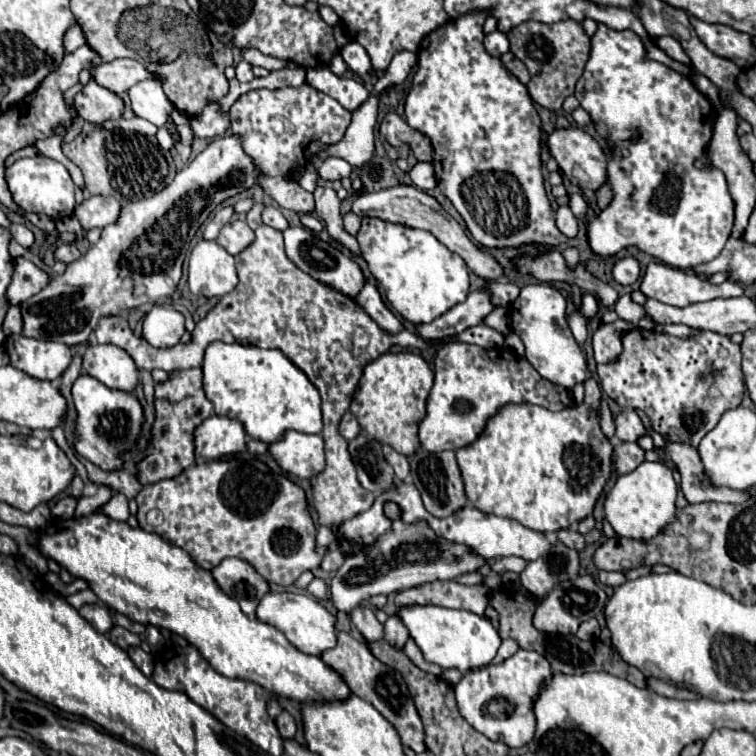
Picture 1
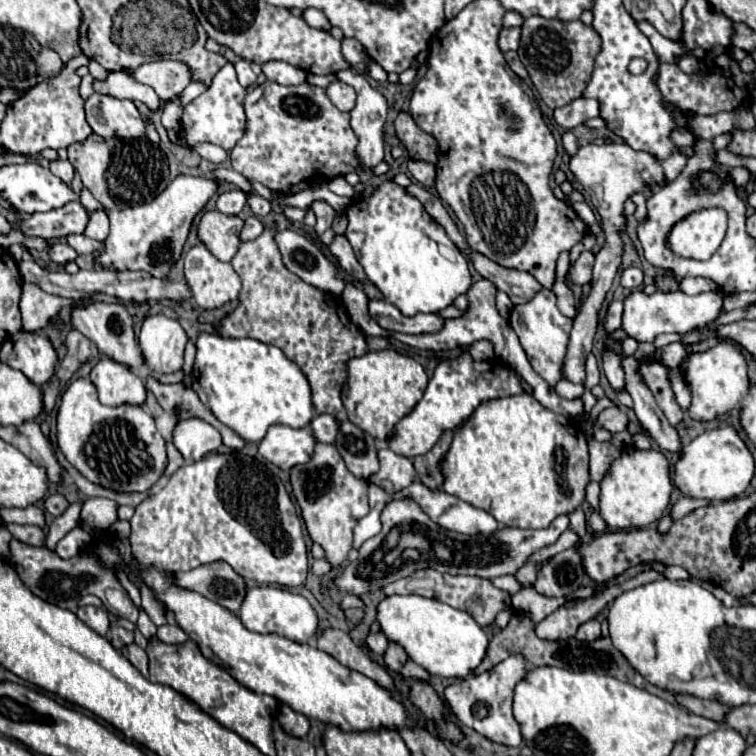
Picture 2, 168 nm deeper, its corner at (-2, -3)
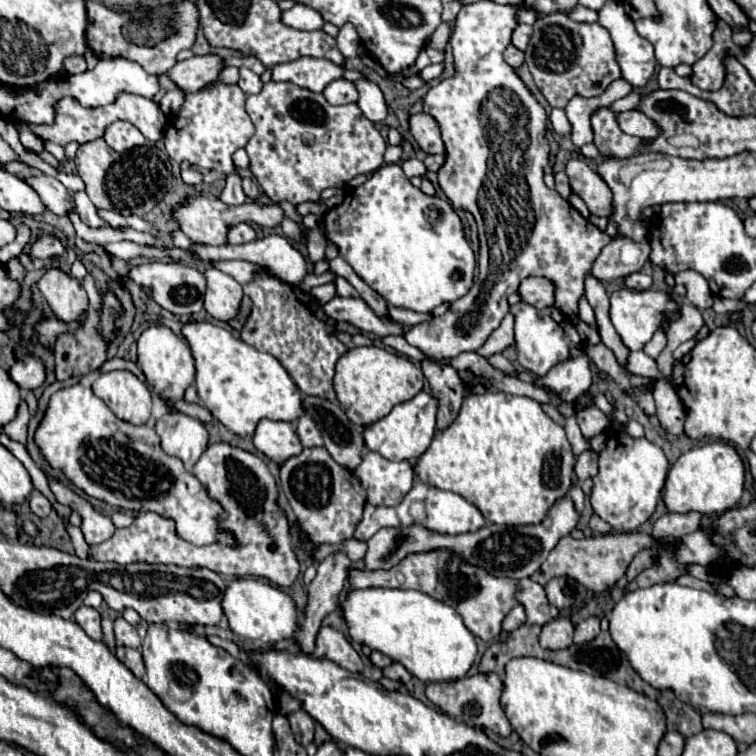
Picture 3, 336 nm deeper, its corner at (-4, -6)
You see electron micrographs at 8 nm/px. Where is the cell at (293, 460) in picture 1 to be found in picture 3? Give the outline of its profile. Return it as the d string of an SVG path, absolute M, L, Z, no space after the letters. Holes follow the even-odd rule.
M269 419L259 421L253 435L253 445L257 451L261 451L267 459L275 461L277 465L285 463L291 457L297 457L303 451L293 423Z

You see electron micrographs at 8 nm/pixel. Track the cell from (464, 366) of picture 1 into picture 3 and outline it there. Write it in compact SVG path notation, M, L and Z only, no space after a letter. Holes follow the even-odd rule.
M421 391L411 401L395 405L393 411L387 417L383 417L381 421L365 427L363 437L365 437L367 449L377 451L385 459L391 459L391 461L403 461L403 459L421 457L427 451L427 447L431 445L433 437L435 437L437 409L439 409L439 401L429 391Z

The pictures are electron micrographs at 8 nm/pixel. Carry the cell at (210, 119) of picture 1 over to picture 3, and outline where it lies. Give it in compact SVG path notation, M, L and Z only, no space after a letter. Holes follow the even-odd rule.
M215 85L213 89L207 91L197 91L197 93L185 93L187 99L181 107L181 111L175 115L175 119L169 121L165 129L165 149L171 159L183 163L187 161L189 165L197 167L211 167L217 171L227 173L227 185L221 191L219 199L225 205L243 205L247 201L243 187L241 187L241 177L233 171L233 161L231 155L235 149L245 147L245 143L253 137L255 127L245 113L245 93L237 85Z

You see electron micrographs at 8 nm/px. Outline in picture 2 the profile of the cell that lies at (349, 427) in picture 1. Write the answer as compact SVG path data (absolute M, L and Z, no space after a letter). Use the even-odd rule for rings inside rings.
M317 414L313 416L311 424L311 434L313 438L317 438L317 442L327 442L331 444L339 432L339 424L337 424L337 418L331 416L331 414Z

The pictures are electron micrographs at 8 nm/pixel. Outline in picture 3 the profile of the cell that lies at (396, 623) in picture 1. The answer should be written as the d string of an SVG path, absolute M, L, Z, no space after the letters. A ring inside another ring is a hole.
M391 663L389 667L383 669L383 675L389 679L395 679L395 681L403 681L403 683L407 683L411 679L411 673L401 663Z

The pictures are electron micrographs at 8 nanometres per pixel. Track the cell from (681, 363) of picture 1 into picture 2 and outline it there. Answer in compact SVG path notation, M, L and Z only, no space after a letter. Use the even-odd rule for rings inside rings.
M655 360L653 362L641 362L641 374L643 374L647 386L651 388L651 392L655 394L655 400L657 400L659 408L667 416L669 424L677 426L683 420L685 412L675 402L669 378L667 378L667 370L669 368L665 364L659 364Z

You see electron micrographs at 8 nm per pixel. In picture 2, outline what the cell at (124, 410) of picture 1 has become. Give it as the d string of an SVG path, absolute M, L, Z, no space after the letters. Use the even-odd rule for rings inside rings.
M77 378L61 396L57 410L57 446L71 466L75 466L89 482L115 492L145 492L159 482L167 468L167 448L163 436L155 428L155 420L141 406L105 406L97 398L95 386L87 378Z

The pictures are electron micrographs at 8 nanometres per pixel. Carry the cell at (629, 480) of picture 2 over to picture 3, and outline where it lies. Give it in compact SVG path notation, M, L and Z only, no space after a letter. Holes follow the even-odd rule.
M611 433L605 451L599 453L599 473L593 477L593 491L591 491L593 511L619 533L639 529L645 521L649 521L649 517L657 509L657 503L661 501L661 489L665 487L667 471L669 461L661 447L649 443L647 439L633 439L627 433Z

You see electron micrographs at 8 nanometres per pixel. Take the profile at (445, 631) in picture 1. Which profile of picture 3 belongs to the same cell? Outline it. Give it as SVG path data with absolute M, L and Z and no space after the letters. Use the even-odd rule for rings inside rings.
M355 589L341 609L353 641L387 653L421 681L461 679L477 657L475 635L465 627L463 617L425 593L403 589Z

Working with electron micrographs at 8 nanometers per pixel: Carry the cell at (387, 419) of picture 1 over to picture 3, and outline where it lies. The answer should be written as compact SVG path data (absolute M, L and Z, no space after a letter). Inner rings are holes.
M353 347L337 361L333 383L341 409L347 413L347 417L357 425L367 427L387 417L395 405L411 401L423 389L425 375L409 359L383 347Z

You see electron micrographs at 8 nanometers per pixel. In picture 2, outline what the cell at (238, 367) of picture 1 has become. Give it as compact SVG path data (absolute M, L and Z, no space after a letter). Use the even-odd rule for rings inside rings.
M199 332L197 336L197 356L191 376L191 388L199 394L201 402L233 432L237 432L247 442L261 442L271 424L285 424L291 428L305 428L313 418L311 388L303 372L295 362L291 362L279 348L267 346L253 338L223 338L219 334Z

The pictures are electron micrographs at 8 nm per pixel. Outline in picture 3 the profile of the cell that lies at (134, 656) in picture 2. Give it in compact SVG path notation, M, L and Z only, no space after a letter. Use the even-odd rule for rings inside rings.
M119 647L115 655L119 657L119 661L121 661L127 669L131 669L131 673L133 673L135 677L145 679L145 665L143 665L143 655L141 655L141 651L139 651L139 649Z

